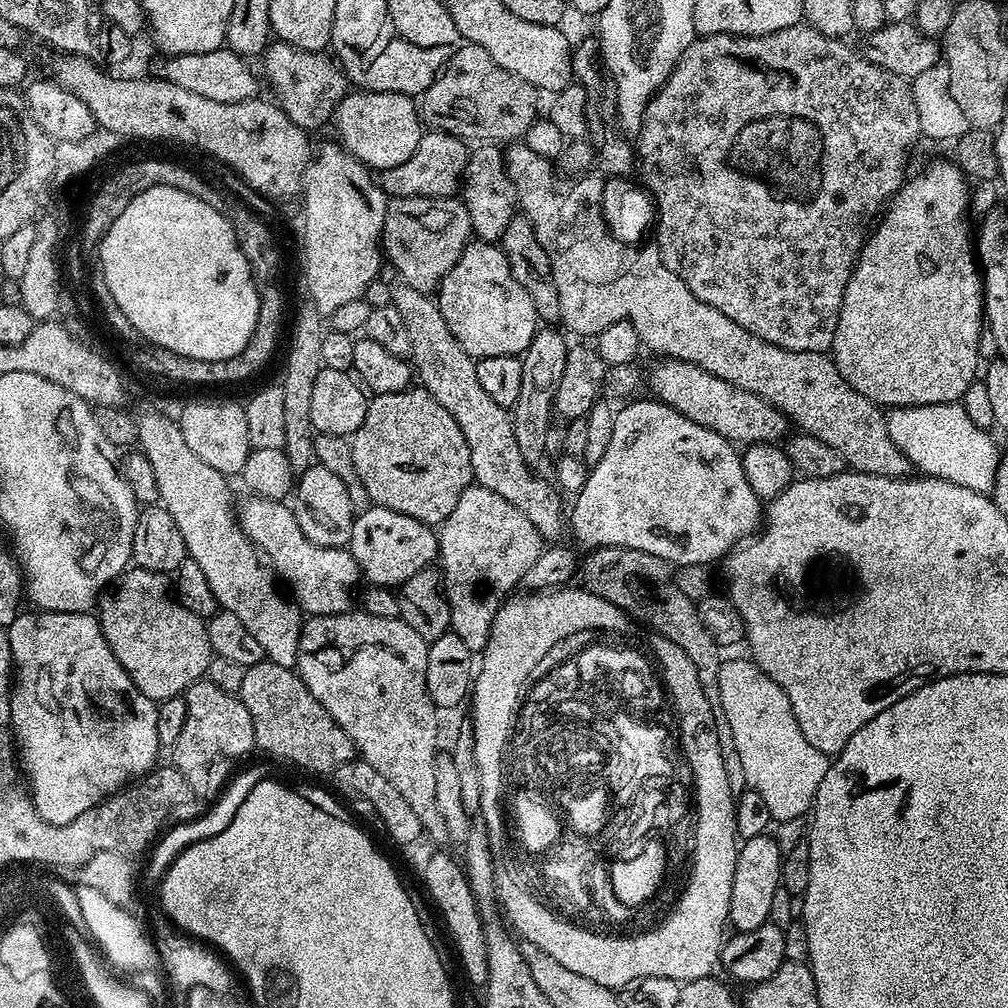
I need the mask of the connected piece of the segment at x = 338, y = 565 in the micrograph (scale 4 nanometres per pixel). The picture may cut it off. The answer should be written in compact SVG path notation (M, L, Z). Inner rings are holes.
M254 495L247 499L238 508L240 529L267 557L275 575L292 587L295 603L308 616L337 616L339 612L349 611L353 607L352 591L356 583L361 583L362 577L358 562L354 562L347 547L327 548L310 542L310 538L302 534L302 526L298 526L298 518L287 503L263 500L261 496Z

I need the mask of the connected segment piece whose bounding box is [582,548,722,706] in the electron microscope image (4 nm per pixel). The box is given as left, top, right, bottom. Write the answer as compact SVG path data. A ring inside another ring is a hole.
M598 548L583 557L583 587L598 594L598 598L606 598L606 602L614 602L628 617L640 624L645 624L657 636L665 636L674 646L678 646L694 662L694 671L698 674L698 682L702 691L712 705L719 705L718 674L722 663L722 648L716 644L696 613L693 600L686 598L676 585L669 565L654 554L646 554L642 550L629 548Z

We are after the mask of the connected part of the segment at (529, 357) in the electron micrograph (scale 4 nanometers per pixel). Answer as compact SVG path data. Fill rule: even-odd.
M539 327L530 346L521 355L521 393L518 394L518 402L512 409L512 429L517 439L518 450L533 470L539 469L542 462L545 463L546 434L552 423L558 383L570 364L566 340L554 328L556 327Z

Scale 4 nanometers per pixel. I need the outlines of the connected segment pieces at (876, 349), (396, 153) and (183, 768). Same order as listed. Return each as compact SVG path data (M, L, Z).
M951 159L936 160L913 180L912 177L905 179L900 185L900 191L892 197L886 211L879 217L880 225L878 220L868 239L864 241L864 248L850 274L850 282L846 282L846 294L842 298L838 326L834 330L834 342L830 349L838 374L842 374L842 378L846 378L846 382L850 382L850 386L854 386L858 394L862 394L862 398L870 398L870 402L888 410L913 408L915 404L954 404L963 401L966 390L977 380L978 369L982 364L979 356L979 334L986 327L984 278L974 251L974 232L971 227L968 229L968 216L970 217L970 184L964 172Z
M350 90L338 102L334 125L339 143L345 152L349 152L355 160L359 160L369 170L383 170L393 168L406 162L414 150L418 150L418 142L422 135L422 121L417 101L406 94L397 92L365 92L363 90Z
M207 678L191 684L183 697L188 713L186 726L182 734L178 734L174 749L174 767L184 773L191 788L199 789L200 793L213 793L218 797L237 771L236 763L248 751L256 748L250 710L246 710L239 695L220 690Z

